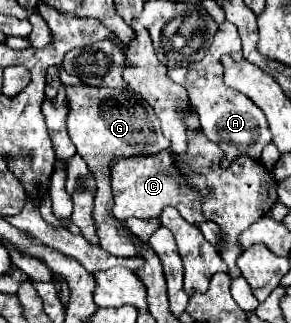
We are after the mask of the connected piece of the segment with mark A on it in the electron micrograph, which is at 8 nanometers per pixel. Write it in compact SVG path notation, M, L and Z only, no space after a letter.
M223 21L217 29L209 47L209 51L205 53L201 63L191 63L187 67L177 67L171 69L169 75L175 83L183 85L189 93L191 105L195 107L199 121L201 121L201 131L207 135L207 139L211 139L213 143L217 143L227 157L239 157L243 155L253 155L253 159L259 159L261 149L271 143L271 131L267 125L267 119L263 115L263 111L243 93L231 89L225 85L223 81L223 65L221 65L221 55L227 53L235 61L243 58L241 56L241 39L237 27L229 21Z

